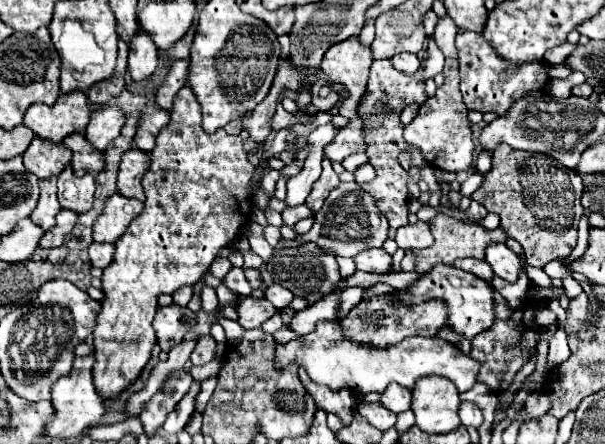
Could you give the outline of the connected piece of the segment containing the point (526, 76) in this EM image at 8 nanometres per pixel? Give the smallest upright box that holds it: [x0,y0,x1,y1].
[455,32,549,116]

